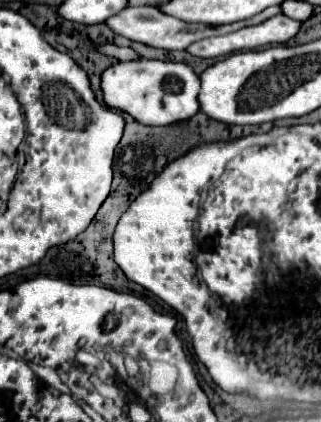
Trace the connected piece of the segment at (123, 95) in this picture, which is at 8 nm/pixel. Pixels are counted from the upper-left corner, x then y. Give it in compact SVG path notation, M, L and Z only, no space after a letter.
M133 60L109 66L101 76L105 104L109 108L129 112L137 122L147 126L169 126L187 120L199 112L201 80L191 66L183 62Z

